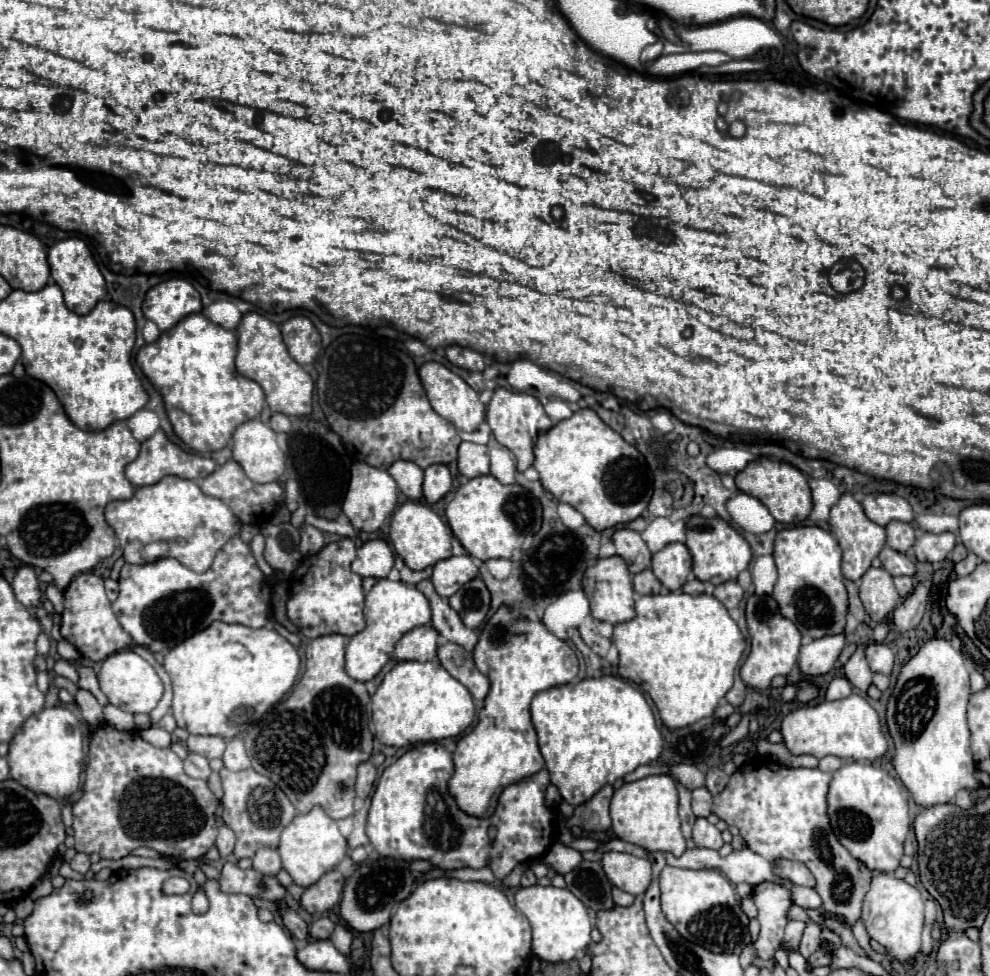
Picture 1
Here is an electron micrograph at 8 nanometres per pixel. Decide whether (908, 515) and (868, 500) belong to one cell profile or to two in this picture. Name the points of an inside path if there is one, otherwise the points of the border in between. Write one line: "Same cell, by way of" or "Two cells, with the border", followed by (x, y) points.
Same cell, by way of (885, 515), (874, 512)

